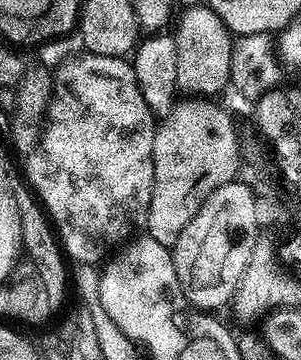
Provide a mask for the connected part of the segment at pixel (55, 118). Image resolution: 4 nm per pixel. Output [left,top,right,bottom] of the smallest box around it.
[26,52,156,264]

